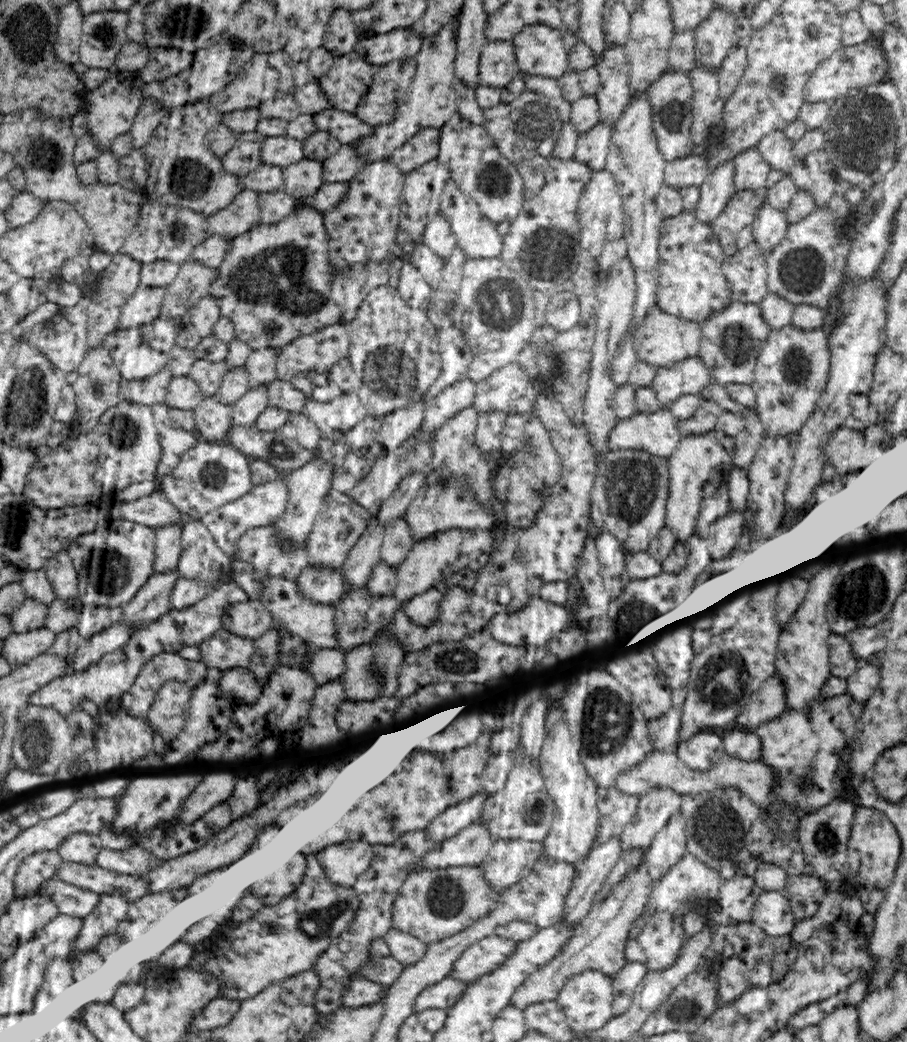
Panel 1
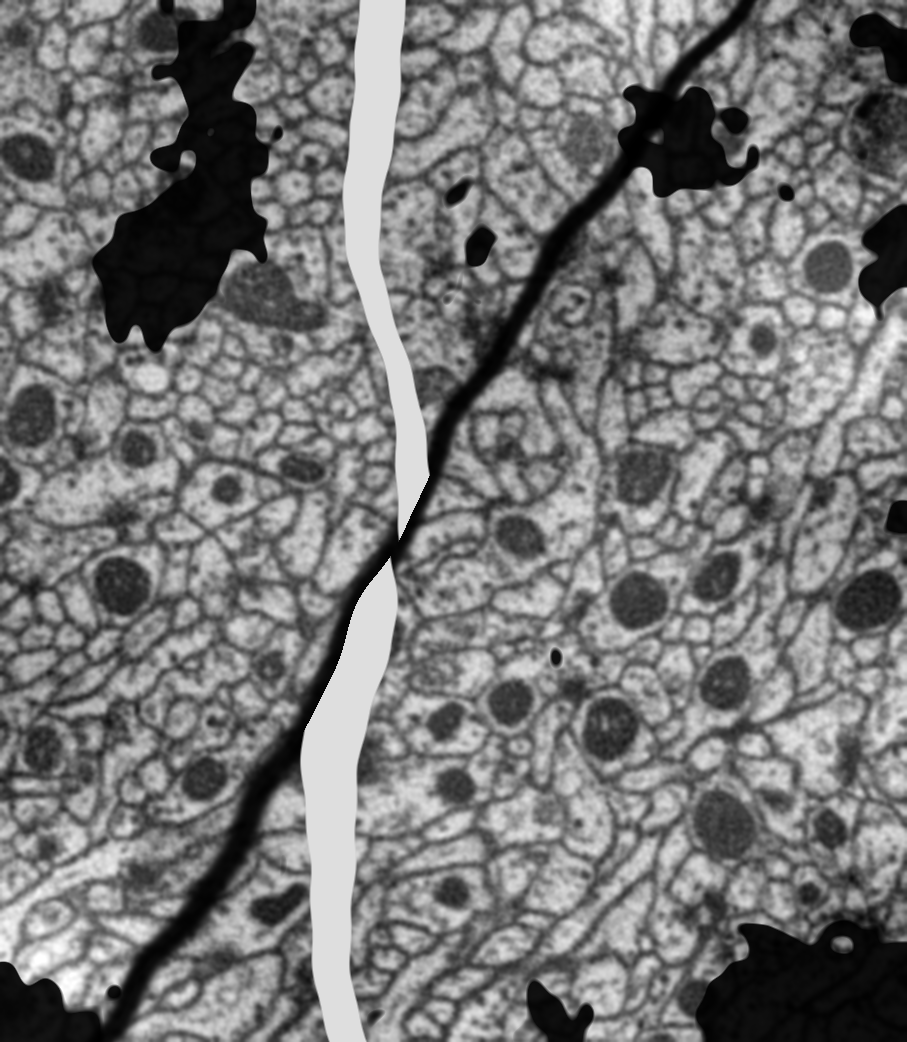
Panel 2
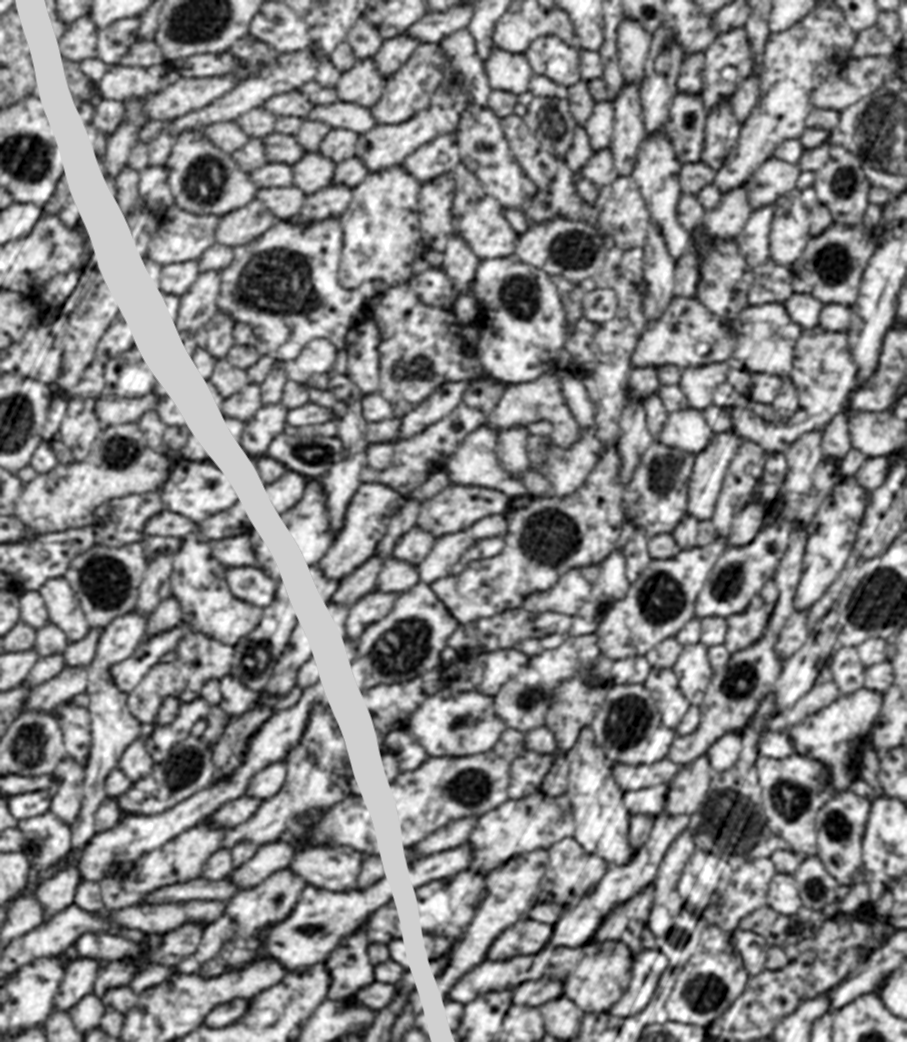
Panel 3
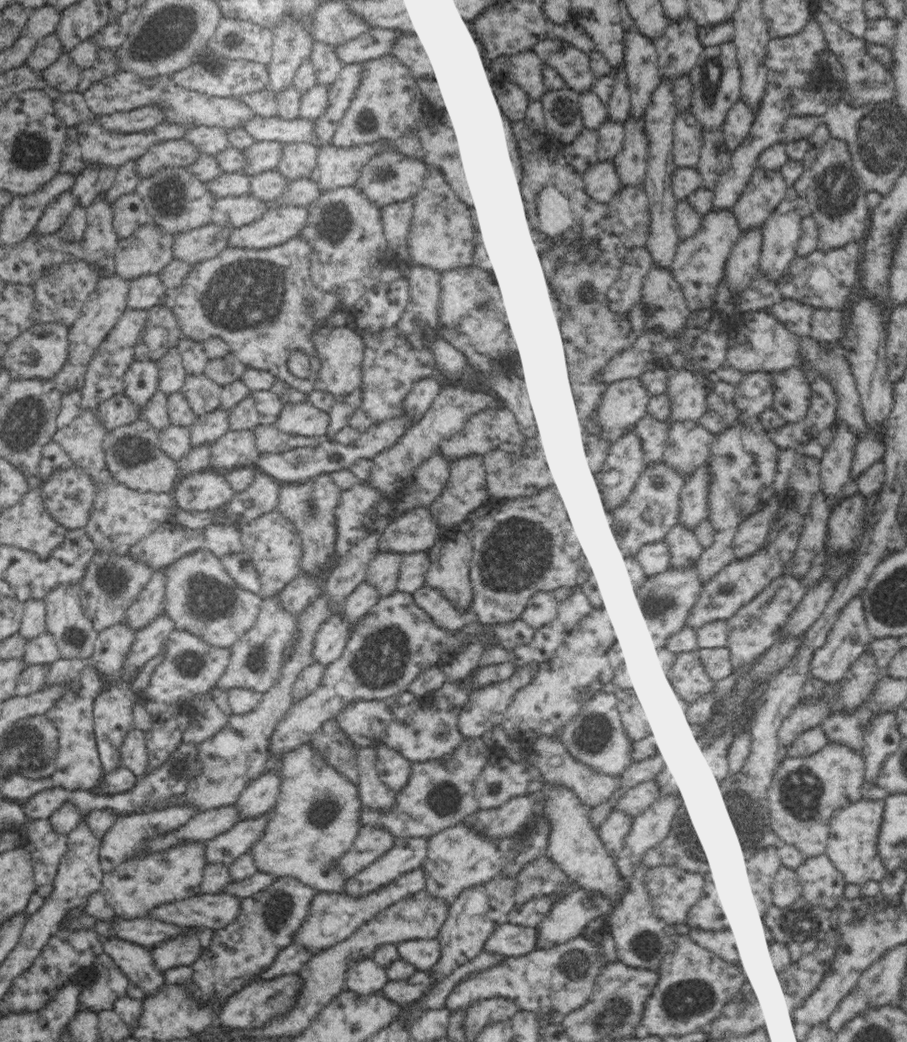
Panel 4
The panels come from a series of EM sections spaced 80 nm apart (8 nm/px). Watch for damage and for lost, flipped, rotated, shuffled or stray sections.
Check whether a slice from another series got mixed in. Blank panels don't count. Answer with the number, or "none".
none

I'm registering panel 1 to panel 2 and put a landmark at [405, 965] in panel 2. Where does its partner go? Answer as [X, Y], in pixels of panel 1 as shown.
[406, 975]

